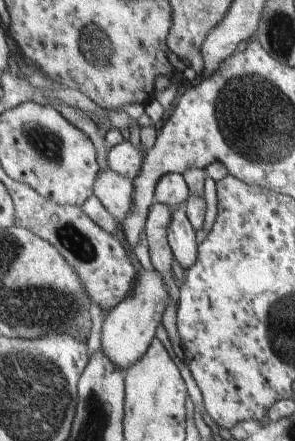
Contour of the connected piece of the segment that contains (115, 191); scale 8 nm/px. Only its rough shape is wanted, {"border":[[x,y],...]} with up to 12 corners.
{"border":[[101,170],[94,193],[119,221],[133,208],[133,181]]}

